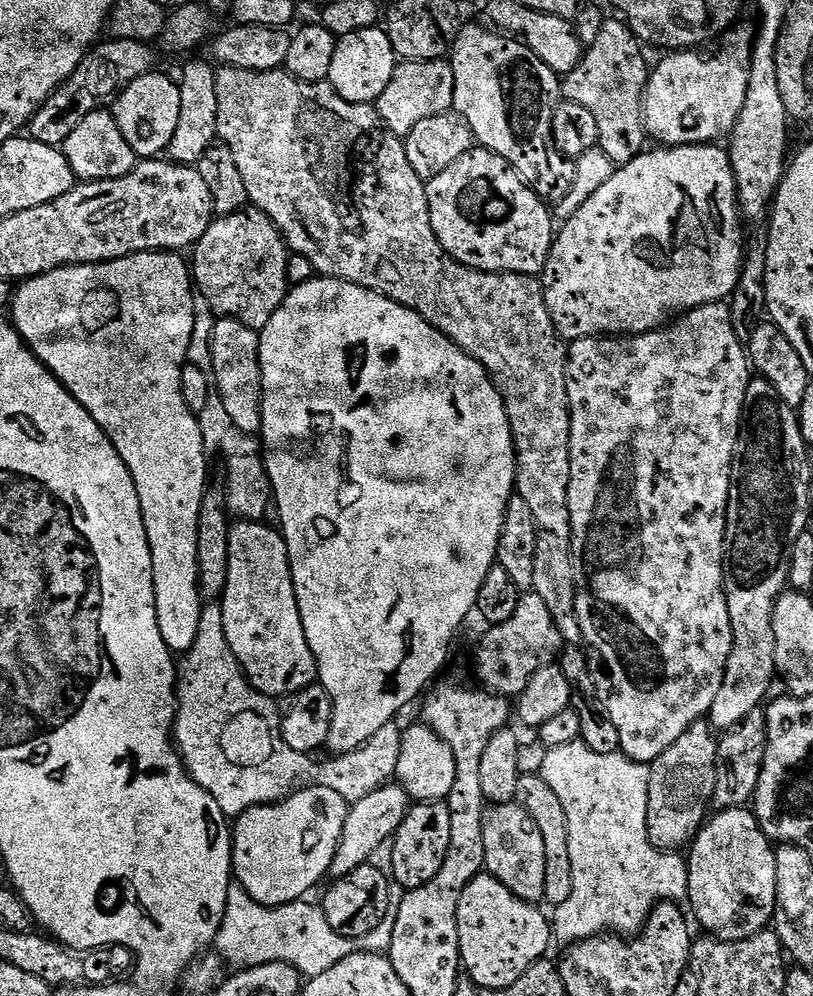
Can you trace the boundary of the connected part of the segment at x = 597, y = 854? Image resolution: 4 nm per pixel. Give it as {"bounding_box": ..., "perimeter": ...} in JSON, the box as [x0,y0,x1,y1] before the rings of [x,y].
{"bounding_box":[540,740,688,946],"perimeter":[[[575,740],[570,742],[570,746],[558,746],[547,749],[546,760],[542,765],[540,777],[554,790],[554,795],[558,797],[558,802],[562,802],[562,810],[566,810],[566,826],[570,830],[570,870],[574,870],[574,890],[570,890],[570,898],[566,902],[555,905],[551,913],[550,923],[554,933],[554,940],[557,945],[567,946],[576,944],[580,940],[585,940],[591,936],[603,936],[605,934],[631,934],[639,933],[644,923],[648,921],[648,915],[657,904],[664,900],[673,902],[684,902],[688,899],[688,861],[683,855],[676,852],[661,852],[650,842],[648,831],[646,830],[646,798],[648,797],[648,787],[650,786],[650,767],[646,764],[639,764],[631,760],[629,756],[620,752],[614,754],[598,754],[590,750],[590,746]]]}

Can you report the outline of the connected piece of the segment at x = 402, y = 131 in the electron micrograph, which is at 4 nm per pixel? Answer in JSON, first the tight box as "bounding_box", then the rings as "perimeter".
{"bounding_box":[374,59,454,138],"perimeter":[[[447,59],[426,62],[400,62],[390,78],[390,86],[374,101],[376,113],[393,134],[405,138],[418,122],[453,111],[454,70]]]}

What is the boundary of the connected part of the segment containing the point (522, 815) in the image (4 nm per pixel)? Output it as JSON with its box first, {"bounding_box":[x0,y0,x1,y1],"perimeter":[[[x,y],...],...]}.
{"bounding_box":[482,804,546,905],"perimeter":[[[493,804],[485,807],[482,818],[482,842],[486,842],[484,867],[487,875],[498,878],[518,898],[539,905],[546,890],[546,846],[534,818],[521,805]]]}

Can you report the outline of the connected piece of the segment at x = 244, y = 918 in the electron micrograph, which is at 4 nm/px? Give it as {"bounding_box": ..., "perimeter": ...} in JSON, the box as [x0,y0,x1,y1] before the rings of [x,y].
{"bounding_box":[215,882,334,978],"perimeter":[[[233,882],[228,885],[226,910],[222,918],[222,926],[216,935],[215,951],[220,951],[220,956],[228,964],[233,964],[233,969],[243,970],[262,966],[270,962],[286,962],[299,970],[301,977],[311,978],[330,970],[334,963],[332,956],[332,940],[334,933],[330,922],[326,922],[326,914],[319,907],[316,908],[309,902],[285,902],[274,906],[266,906],[261,900],[250,898],[246,894],[243,884]]]}

